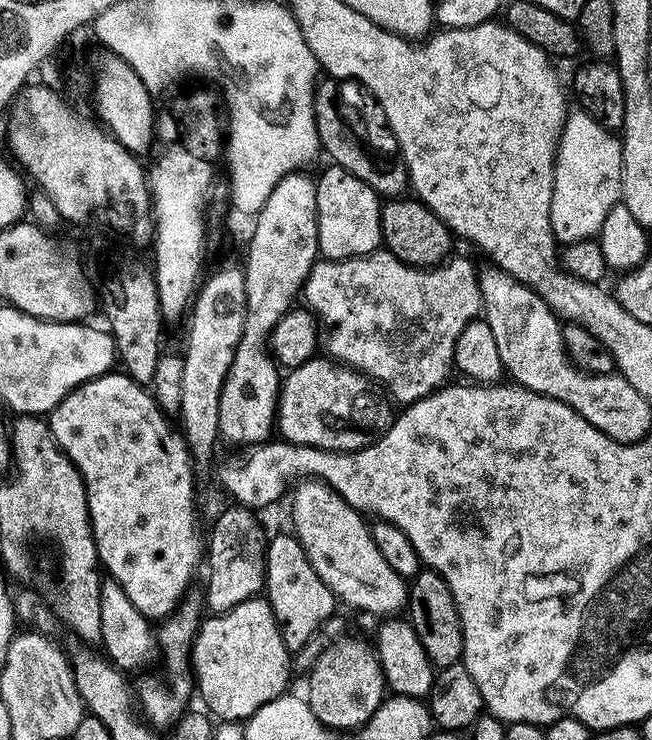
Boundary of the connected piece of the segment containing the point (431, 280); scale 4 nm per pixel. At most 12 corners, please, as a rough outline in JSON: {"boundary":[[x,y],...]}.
{"boundary":[[317,259],[327,355],[404,406],[445,387],[477,265]]}

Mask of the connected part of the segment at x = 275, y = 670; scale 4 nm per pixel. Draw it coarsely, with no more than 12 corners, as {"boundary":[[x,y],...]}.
{"boundary":[[267,599],[201,619],[203,707],[243,722],[289,691]]}

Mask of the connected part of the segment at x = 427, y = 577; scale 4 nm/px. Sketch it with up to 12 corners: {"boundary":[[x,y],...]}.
{"boundary":[[437,572],[408,584],[406,619],[433,669],[461,663],[454,594]]}

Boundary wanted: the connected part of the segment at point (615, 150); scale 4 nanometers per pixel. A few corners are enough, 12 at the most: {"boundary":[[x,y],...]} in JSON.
{"boundary":[[569,111],[556,147],[552,232],[595,237],[621,201],[621,141]]}

